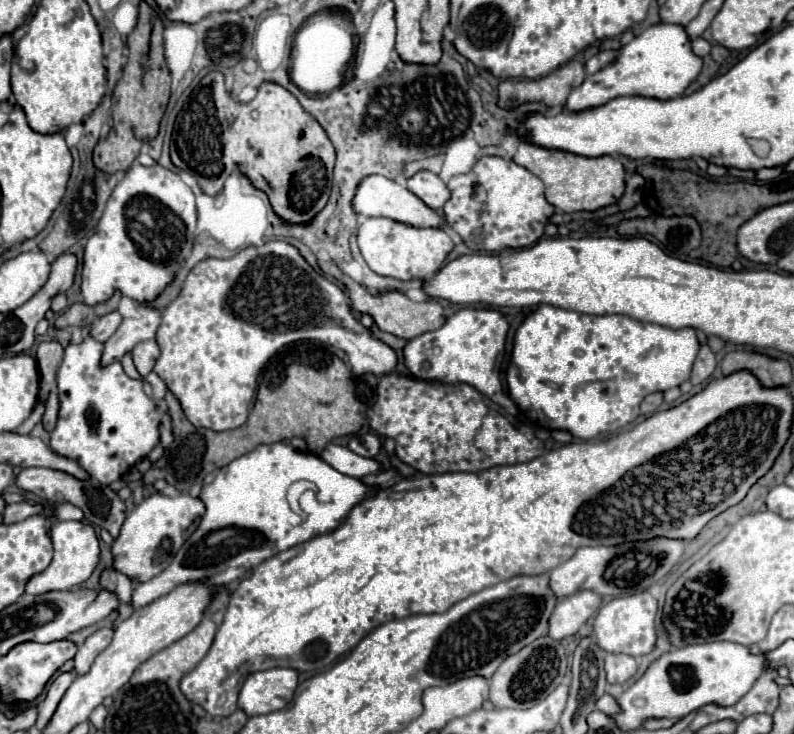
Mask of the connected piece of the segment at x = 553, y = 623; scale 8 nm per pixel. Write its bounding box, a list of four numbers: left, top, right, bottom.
[547,590,601,640]

